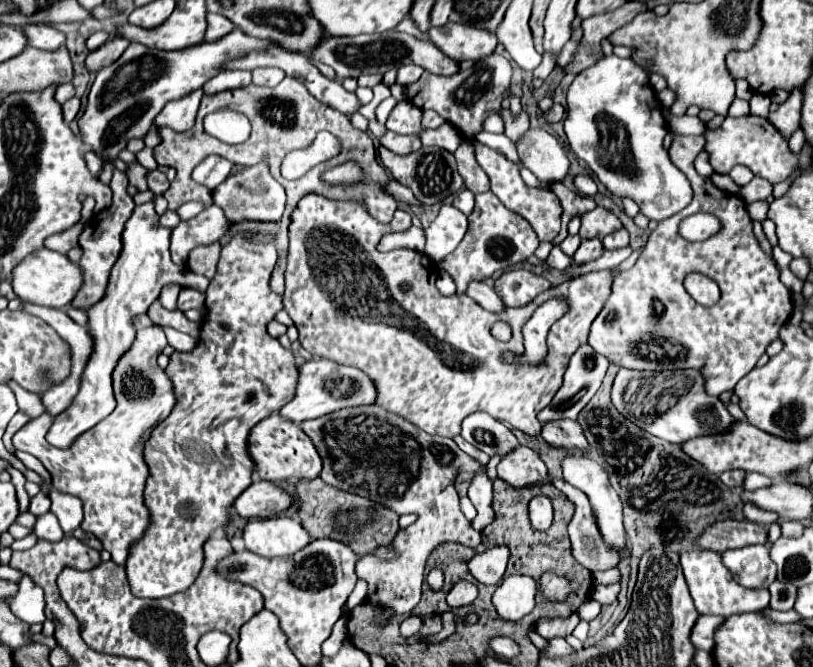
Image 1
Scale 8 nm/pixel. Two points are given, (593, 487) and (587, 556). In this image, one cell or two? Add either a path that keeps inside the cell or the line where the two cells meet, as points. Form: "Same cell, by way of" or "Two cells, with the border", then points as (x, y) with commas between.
Two cells, with the border (563, 478), (587, 495), (596, 528), (599, 530), (604, 544), (612, 552), (616, 553), (619, 562)

